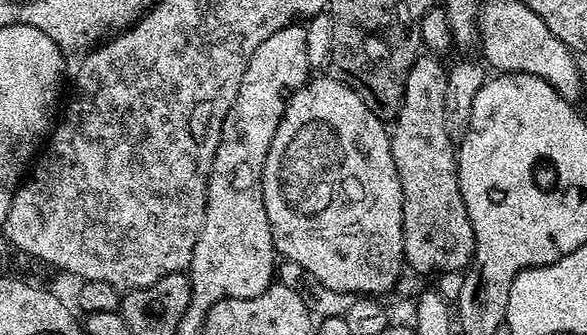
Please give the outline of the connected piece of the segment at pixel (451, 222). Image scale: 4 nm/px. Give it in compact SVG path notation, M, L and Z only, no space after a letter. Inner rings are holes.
M419 57L415 65L411 65L411 73L407 73L407 85L403 89L403 105L392 124L389 137L391 157L395 161L395 169L399 173L403 189L404 262L408 270L424 277L437 275L440 271L464 272L473 262L475 247L471 221L467 217L467 209L463 205L463 193L459 189L455 140L447 137L447 129L443 125L443 105L447 101L449 72L446 64L443 65L441 62L442 60L437 57Z

